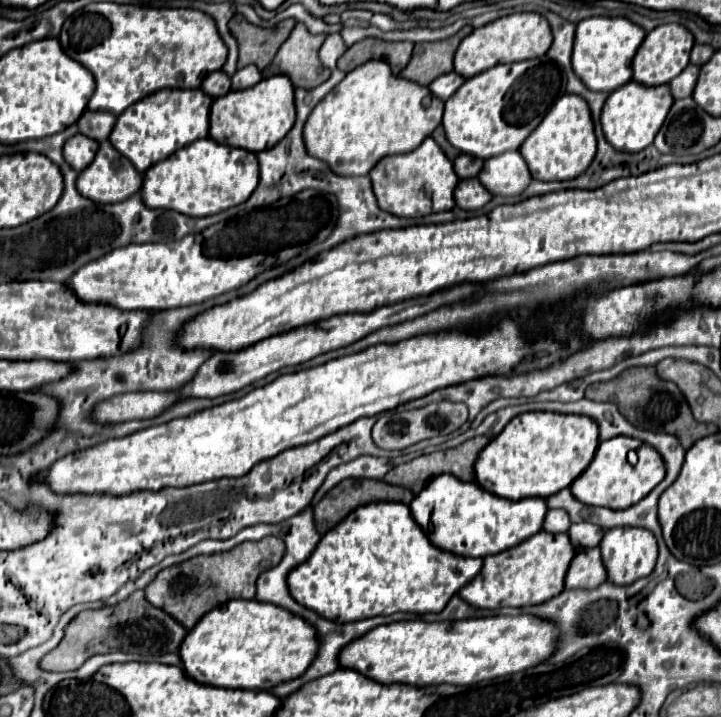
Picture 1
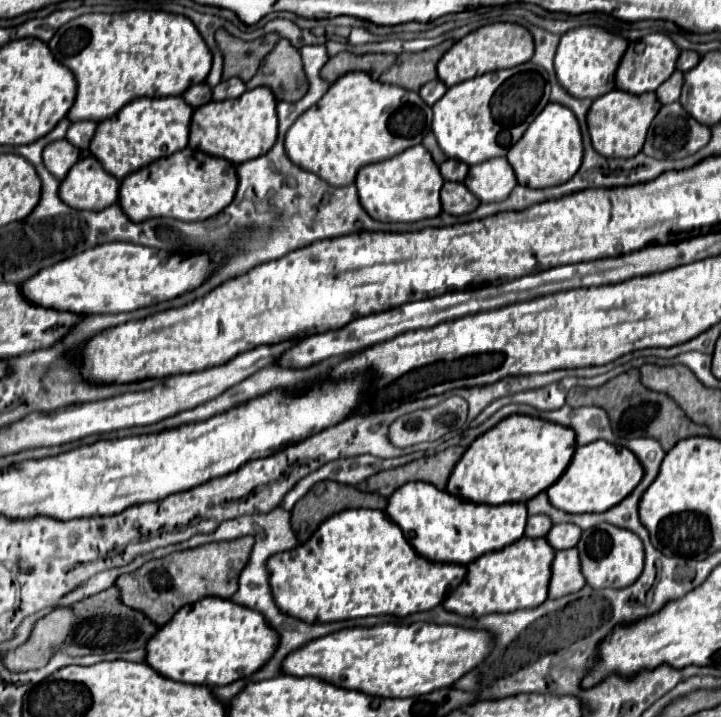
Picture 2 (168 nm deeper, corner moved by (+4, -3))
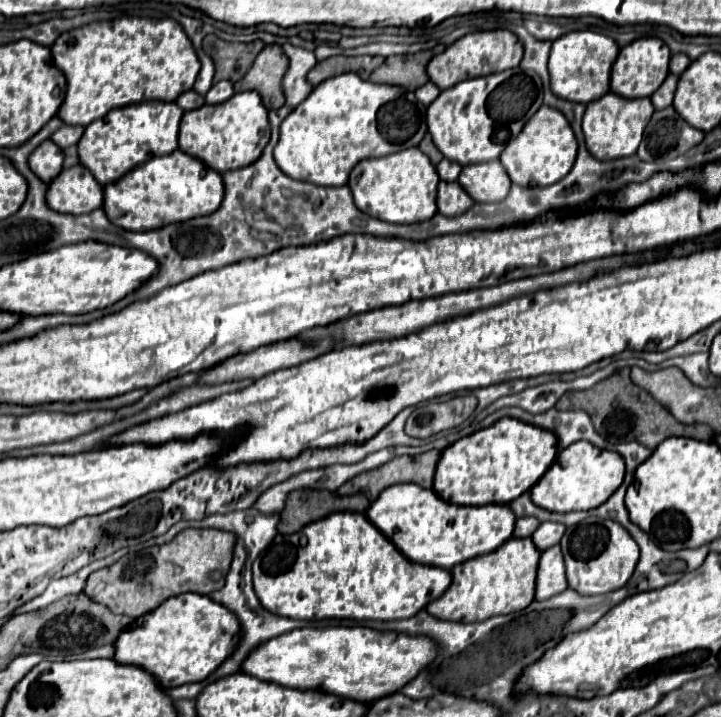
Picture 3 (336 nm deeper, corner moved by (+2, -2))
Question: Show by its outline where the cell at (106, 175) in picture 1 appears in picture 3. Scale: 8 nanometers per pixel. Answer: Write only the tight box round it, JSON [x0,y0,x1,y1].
[46,165,104,213]

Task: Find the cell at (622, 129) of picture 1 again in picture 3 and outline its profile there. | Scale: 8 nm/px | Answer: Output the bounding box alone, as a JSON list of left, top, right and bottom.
[582,91,654,159]

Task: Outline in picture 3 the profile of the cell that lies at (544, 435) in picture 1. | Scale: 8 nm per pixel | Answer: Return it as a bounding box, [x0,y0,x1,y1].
[434,419,558,505]

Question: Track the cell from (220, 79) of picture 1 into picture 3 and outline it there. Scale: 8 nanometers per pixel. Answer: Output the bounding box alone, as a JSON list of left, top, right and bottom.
[176,89,204,111]

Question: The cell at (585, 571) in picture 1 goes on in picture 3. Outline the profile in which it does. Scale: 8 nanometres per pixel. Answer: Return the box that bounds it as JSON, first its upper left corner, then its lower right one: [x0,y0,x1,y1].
[536,545,568,601]

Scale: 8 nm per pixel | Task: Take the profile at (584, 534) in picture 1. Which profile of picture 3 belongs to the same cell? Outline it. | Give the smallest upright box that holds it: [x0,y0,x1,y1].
[532,523,566,551]

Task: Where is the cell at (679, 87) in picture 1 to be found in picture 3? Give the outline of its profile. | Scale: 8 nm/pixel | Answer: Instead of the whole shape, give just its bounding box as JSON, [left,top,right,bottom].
[650,75,678,109]

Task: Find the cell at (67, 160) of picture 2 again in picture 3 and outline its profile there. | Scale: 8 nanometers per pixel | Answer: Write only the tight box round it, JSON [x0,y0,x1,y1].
[30,141,64,183]

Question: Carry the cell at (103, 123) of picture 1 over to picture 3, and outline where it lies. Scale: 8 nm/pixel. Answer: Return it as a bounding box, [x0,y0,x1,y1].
[52,125,84,149]

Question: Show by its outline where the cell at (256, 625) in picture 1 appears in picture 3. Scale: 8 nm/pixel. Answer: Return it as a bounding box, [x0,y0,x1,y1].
[114,595,242,689]

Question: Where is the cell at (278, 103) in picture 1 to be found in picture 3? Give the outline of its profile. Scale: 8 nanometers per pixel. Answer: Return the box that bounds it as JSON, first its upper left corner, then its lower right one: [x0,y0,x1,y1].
[180,91,268,173]

